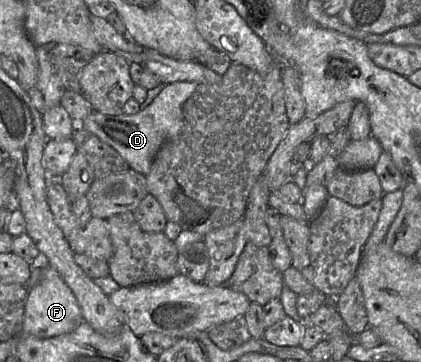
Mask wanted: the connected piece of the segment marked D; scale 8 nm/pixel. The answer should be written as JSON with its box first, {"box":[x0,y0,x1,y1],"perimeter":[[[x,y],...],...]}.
{"box":[78,81,198,176],"perimeter":[[[186,81],[165,84],[154,101],[137,114],[111,116],[93,111],[78,124],[78,127],[96,135],[114,148],[128,162],[131,169],[146,176],[161,146],[182,130],[183,105],[193,95],[198,85],[196,82]]]}

